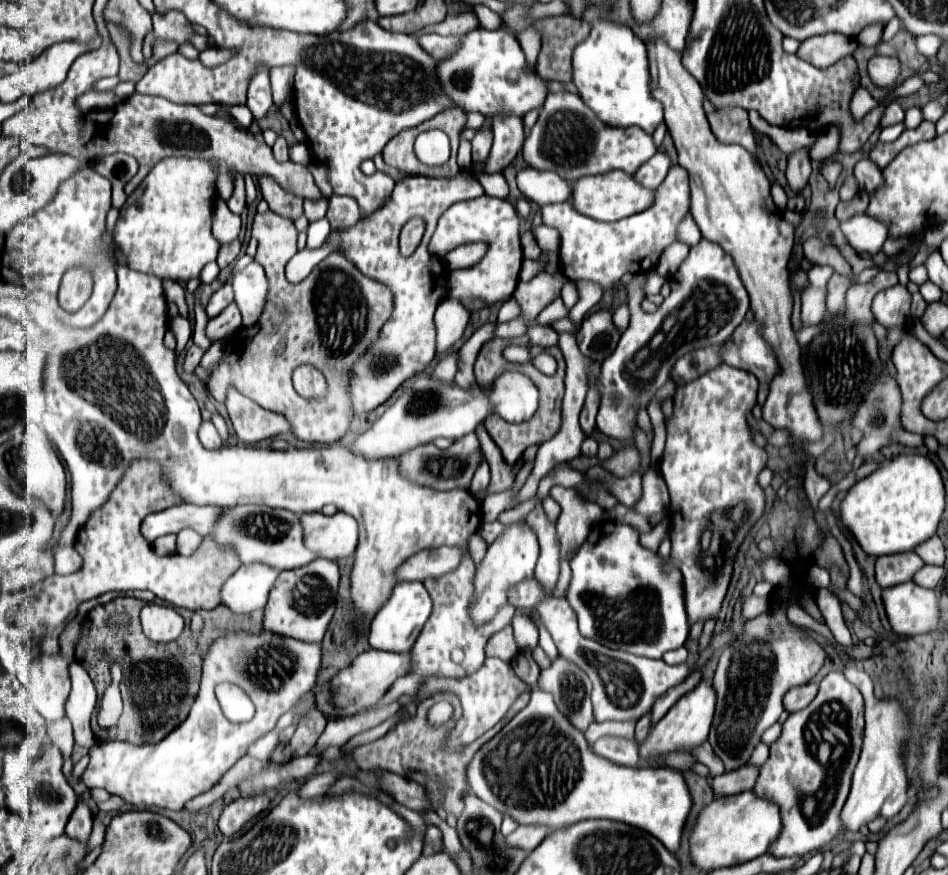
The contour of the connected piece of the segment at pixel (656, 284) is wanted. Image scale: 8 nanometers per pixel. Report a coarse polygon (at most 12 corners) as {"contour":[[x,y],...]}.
{"contour":[[648,271],[646,291],[650,295],[660,293],[664,277]]}

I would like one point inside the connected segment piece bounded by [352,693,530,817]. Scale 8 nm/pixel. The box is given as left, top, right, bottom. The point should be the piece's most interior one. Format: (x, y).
(410, 749)

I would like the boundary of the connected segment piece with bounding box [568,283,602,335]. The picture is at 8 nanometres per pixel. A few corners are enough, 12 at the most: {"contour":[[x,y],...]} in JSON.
{"contour":[[576,283],[580,299],[570,309],[570,321],[580,331],[584,315],[602,299],[596,283]]}

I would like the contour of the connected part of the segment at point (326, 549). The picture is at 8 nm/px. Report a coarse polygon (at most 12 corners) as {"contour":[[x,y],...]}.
{"contour":[[344,511],[306,513],[304,543],[326,559],[350,557],[358,523]]}

